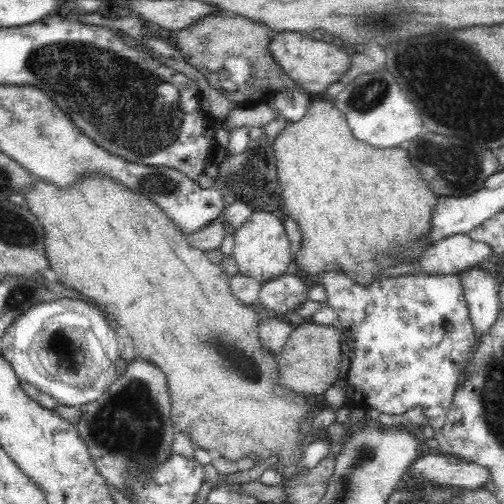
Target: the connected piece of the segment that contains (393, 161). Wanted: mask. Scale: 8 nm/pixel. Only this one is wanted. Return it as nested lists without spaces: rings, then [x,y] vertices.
[[[320,100],[312,102],[310,108],[306,110],[304,118],[293,123],[286,123],[285,128],[275,138],[273,149],[275,150],[278,182],[282,188],[281,193],[284,200],[282,210],[288,212],[289,216],[297,222],[302,236],[301,248],[295,254],[296,264],[304,272],[307,272],[311,279],[322,275],[325,270],[335,265],[354,280],[355,283],[367,287],[374,282],[374,279],[376,279],[375,276],[381,268],[394,266],[398,263],[417,262],[421,254],[432,246],[432,242],[425,242],[425,234],[429,233],[432,211],[436,206],[438,196],[431,191],[431,188],[421,178],[420,172],[412,166],[412,162],[408,158],[408,152],[396,147],[374,148],[374,146],[354,138],[351,128],[346,122],[346,117],[342,115],[342,112],[336,108],[334,103],[331,104],[330,102]]]

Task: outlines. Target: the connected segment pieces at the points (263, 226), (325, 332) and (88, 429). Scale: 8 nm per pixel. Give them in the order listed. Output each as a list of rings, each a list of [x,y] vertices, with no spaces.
[[[254,211],[250,218],[244,220],[242,226],[235,230],[233,236],[234,246],[231,257],[236,261],[240,274],[263,285],[277,276],[282,276],[288,270],[292,262],[290,240],[284,231],[283,222],[272,213]]]
[[[314,322],[295,324],[286,344],[272,353],[277,362],[280,380],[286,388],[304,394],[325,394],[338,378],[345,347],[338,325],[318,325]]]
[[[135,358],[127,363],[127,369],[110,384],[97,401],[81,405],[82,420],[78,422],[78,434],[86,446],[97,468],[108,484],[112,484],[131,501],[135,496],[129,488],[129,478],[142,469],[152,468],[171,456],[173,443],[173,420],[171,419],[171,398],[168,392],[166,375],[150,361]]]

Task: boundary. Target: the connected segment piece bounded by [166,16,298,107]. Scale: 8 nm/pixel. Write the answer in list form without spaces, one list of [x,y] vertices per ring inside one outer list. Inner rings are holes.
[[[206,16],[204,20],[198,20],[192,26],[186,26],[182,30],[166,33],[171,43],[176,43],[180,49],[181,58],[192,65],[200,74],[206,77],[214,90],[217,90],[222,96],[237,104],[237,106],[251,107],[260,104],[267,104],[271,97],[284,89],[298,88],[275,62],[273,55],[269,52],[270,41],[275,36],[274,31],[266,28],[264,24],[254,24],[250,18],[234,16]],[[228,58],[244,58],[248,66],[248,76],[244,82],[234,78],[234,68],[240,66],[238,62],[228,62]],[[232,70],[232,72],[230,72]],[[232,74],[232,78],[230,78]],[[234,84],[236,86],[228,86]]]

